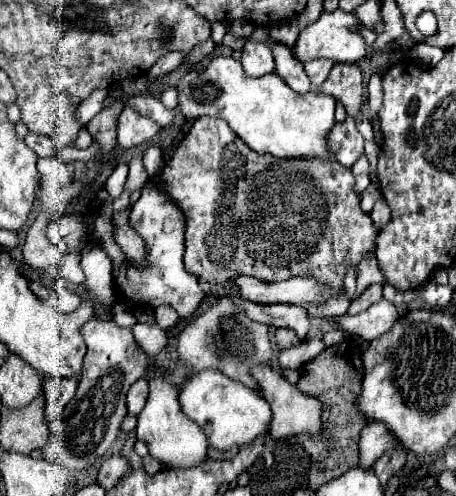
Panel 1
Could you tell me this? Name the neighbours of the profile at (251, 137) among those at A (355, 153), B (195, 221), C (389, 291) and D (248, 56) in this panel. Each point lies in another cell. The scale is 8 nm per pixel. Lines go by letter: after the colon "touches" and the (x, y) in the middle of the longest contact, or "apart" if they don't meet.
A: touches (328, 144)
B: touches (255, 150)
C: apart
D: touches (253, 76)

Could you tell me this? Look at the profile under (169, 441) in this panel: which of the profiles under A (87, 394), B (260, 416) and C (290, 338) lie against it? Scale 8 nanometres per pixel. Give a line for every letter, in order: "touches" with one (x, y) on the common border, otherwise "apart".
A: touches (148, 368)
B: touches (190, 418)
C: apart

